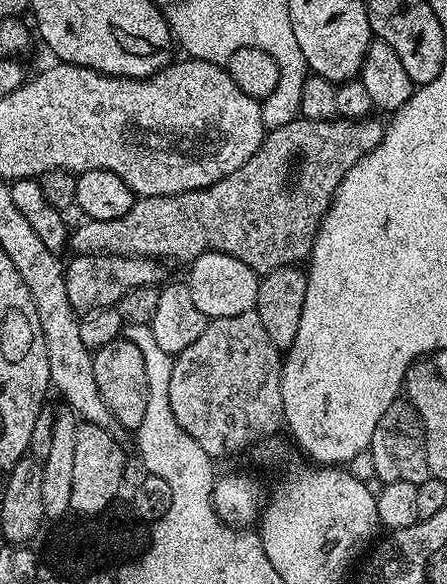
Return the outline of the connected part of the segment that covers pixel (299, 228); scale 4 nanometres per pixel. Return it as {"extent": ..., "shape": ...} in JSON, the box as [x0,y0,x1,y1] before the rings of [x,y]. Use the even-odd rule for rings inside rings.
{"extent":[70,117,385,277],"shape":[[[297,117],[290,120],[286,125],[271,128],[265,134],[264,140],[260,148],[254,153],[254,157],[250,157],[250,161],[246,161],[238,169],[234,169],[234,173],[230,173],[226,177],[222,177],[218,181],[214,181],[214,185],[203,187],[197,191],[190,193],[178,193],[177,195],[167,195],[166,197],[140,197],[133,202],[132,208],[122,217],[114,217],[110,221],[98,221],[97,219],[85,218],[84,223],[80,223],[77,227],[73,226],[70,231],[70,247],[76,255],[125,255],[126,257],[138,257],[139,259],[155,259],[157,261],[169,261],[168,259],[185,259],[191,261],[200,255],[205,255],[208,251],[217,251],[218,253],[226,253],[230,257],[238,257],[238,261],[242,261],[242,265],[250,265],[250,269],[254,269],[257,275],[263,277],[269,271],[278,269],[279,267],[290,267],[300,265],[307,260],[312,253],[312,246],[316,240],[316,234],[320,228],[320,223],[324,220],[324,215],[332,205],[332,198],[338,189],[338,185],[342,181],[342,177],[346,177],[346,173],[350,173],[350,169],[354,169],[354,165],[363,155],[373,151],[382,141],[384,136],[385,124],[379,123],[376,117],[367,119],[328,119],[327,122],[310,121],[303,117]]]}

